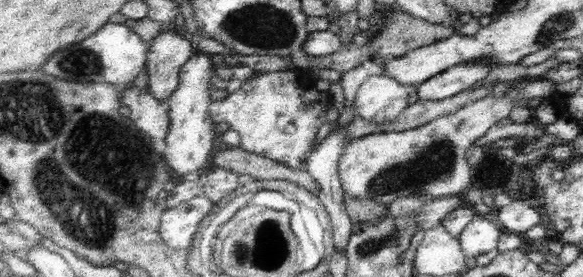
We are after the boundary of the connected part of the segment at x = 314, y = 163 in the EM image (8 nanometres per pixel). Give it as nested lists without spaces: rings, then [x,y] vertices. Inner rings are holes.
[[[348,126],[333,130],[316,149],[312,150],[312,153],[306,159],[308,173],[318,182],[317,196],[320,202],[322,202],[322,205],[326,207],[328,215],[330,216],[334,247],[338,253],[345,253],[348,239],[352,235],[353,225],[353,221],[350,219],[343,202],[345,191],[342,189],[341,181],[339,180],[339,157],[344,146],[348,145],[350,141],[350,139],[347,139],[347,134]]]

